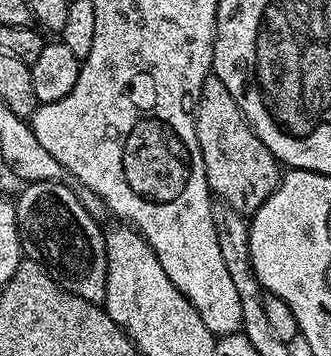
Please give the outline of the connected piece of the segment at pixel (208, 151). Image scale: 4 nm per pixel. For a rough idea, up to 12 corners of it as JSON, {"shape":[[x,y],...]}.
{"shape":[[202,81],[196,132],[209,192],[251,216],[282,167],[230,89]]}

